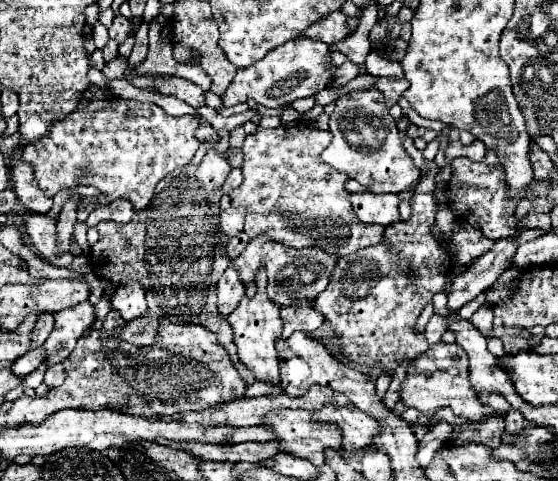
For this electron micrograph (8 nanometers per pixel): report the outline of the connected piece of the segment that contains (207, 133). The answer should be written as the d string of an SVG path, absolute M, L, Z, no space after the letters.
M200 121L200 127L198 127L198 131L196 131L196 137L198 137L200 141L214 141L214 139L216 139L216 131L212 129L210 123Z

